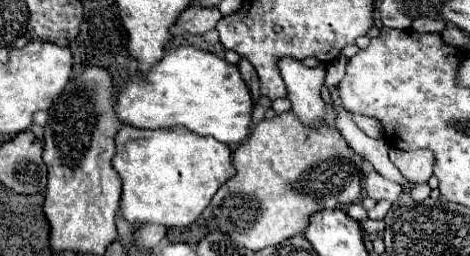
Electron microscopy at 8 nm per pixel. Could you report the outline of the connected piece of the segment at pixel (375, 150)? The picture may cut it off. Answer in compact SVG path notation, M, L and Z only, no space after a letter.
M331 89L331 97L333 97L335 105L339 107L337 129L339 129L339 133L345 137L345 141L347 141L361 157L365 157L365 159L375 167L377 173L381 173L383 177L387 177L387 179L391 179L391 181L395 181L395 183L405 185L405 177L399 173L399 169L397 169L397 167L389 161L389 157L387 157L387 149L389 149L387 141L367 137L367 135L351 121L349 111L345 111L343 105L341 105L341 101L339 101L339 91L337 91L337 89Z

